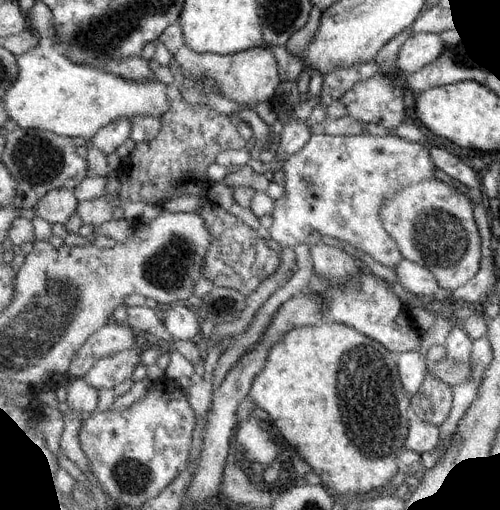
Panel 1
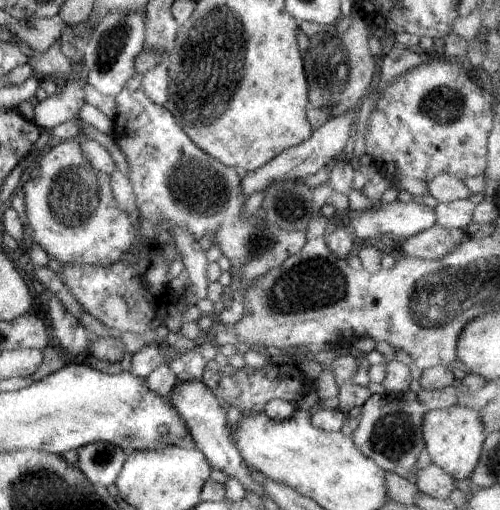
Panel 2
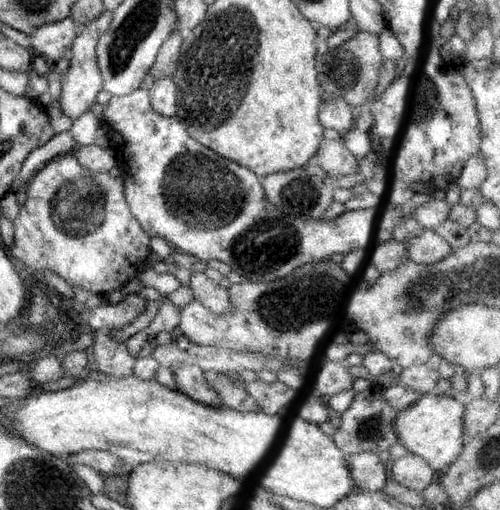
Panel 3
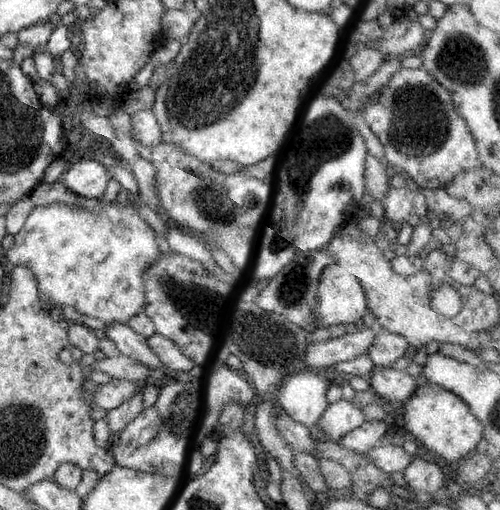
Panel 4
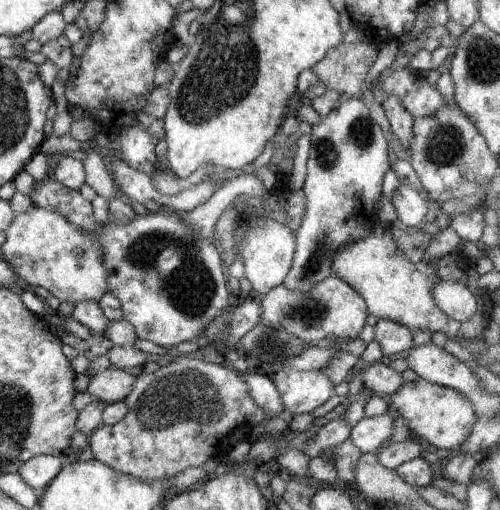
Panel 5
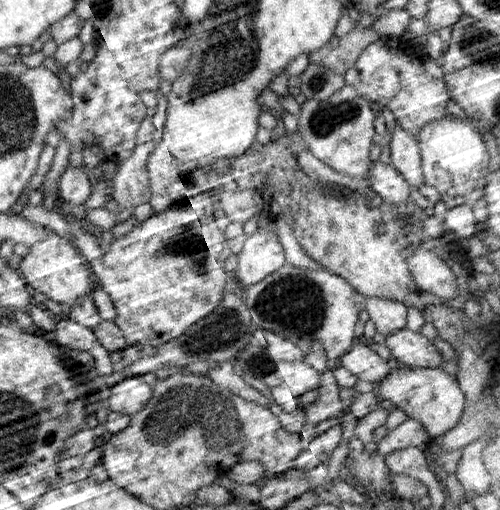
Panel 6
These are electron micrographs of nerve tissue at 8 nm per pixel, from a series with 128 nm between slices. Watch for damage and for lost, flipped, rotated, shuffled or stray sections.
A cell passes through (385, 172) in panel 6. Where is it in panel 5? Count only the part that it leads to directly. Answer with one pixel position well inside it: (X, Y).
(411, 205)

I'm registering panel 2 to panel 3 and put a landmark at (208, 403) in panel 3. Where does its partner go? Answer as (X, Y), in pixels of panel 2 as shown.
(189, 396)

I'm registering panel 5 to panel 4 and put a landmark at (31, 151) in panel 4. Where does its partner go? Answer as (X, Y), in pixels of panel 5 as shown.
(11, 141)

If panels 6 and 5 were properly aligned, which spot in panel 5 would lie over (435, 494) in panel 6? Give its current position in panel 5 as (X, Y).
(440, 505)

